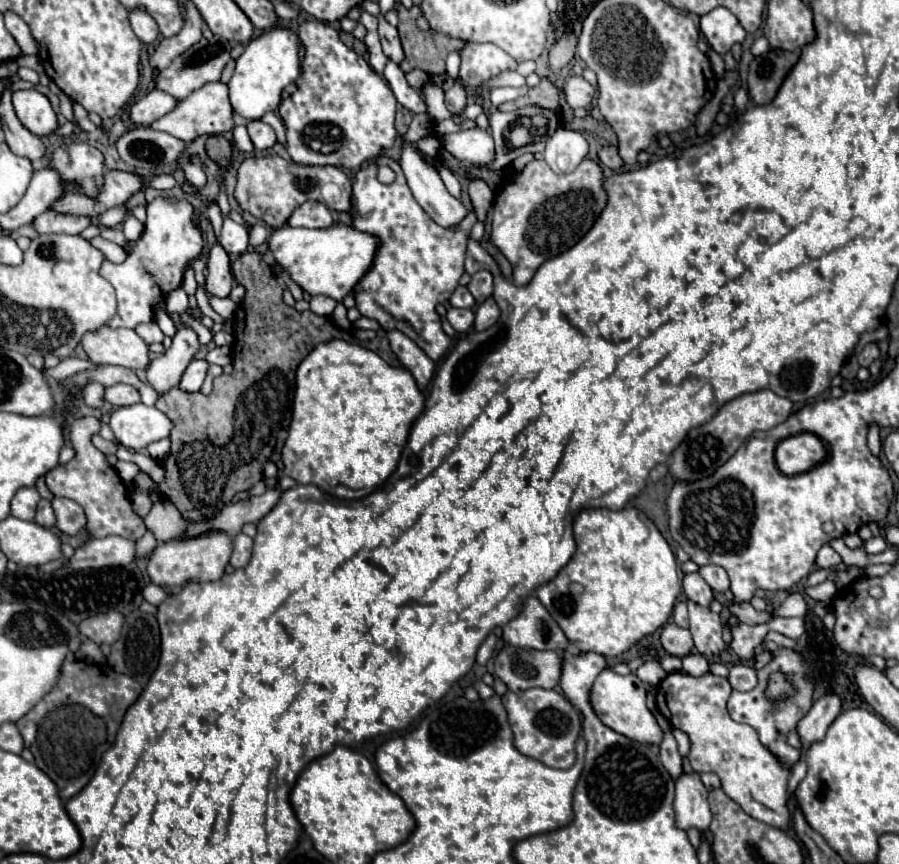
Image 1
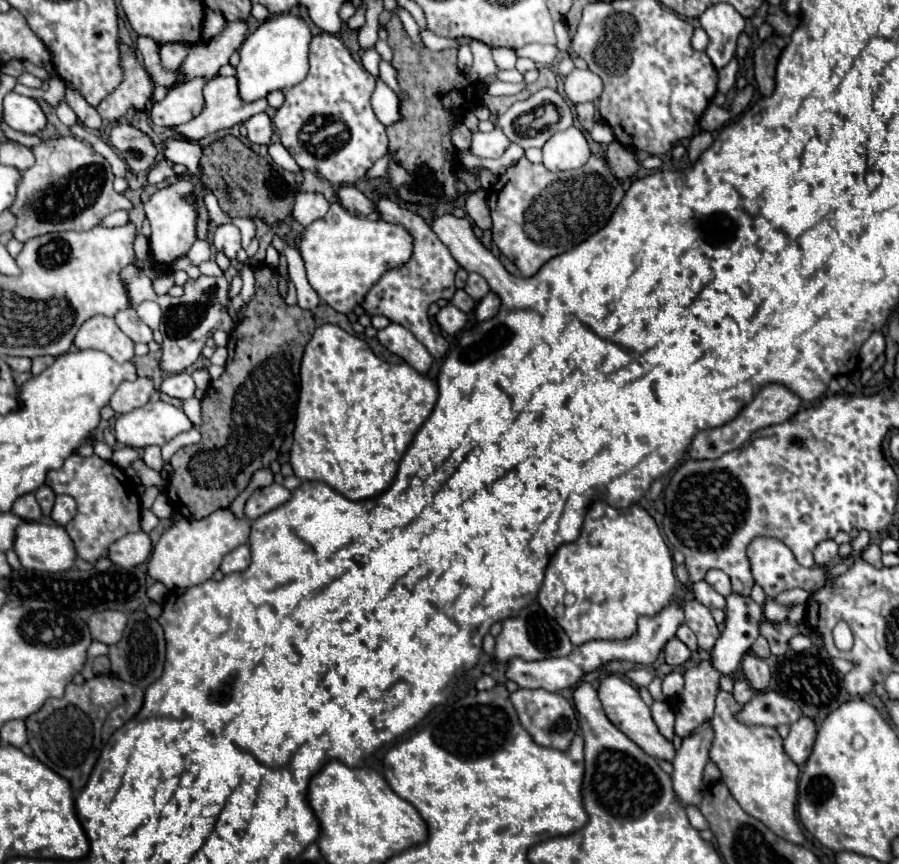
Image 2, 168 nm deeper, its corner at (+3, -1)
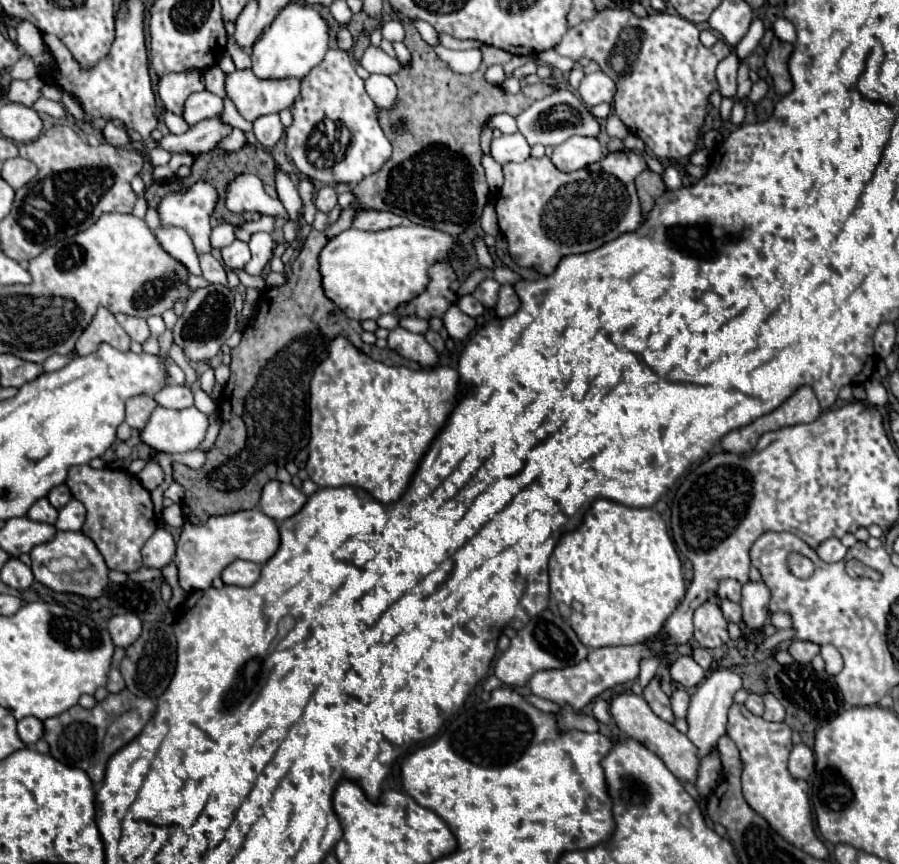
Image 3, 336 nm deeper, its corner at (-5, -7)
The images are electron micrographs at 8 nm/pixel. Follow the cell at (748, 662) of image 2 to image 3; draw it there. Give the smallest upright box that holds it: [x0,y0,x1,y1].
[762,692,784,722]

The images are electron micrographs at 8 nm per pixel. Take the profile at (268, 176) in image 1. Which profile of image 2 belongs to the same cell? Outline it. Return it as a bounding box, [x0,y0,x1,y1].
[338,186,376,214]

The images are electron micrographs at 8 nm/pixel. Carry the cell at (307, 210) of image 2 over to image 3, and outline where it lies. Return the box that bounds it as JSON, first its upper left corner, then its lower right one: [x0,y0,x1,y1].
[314,186,338,212]

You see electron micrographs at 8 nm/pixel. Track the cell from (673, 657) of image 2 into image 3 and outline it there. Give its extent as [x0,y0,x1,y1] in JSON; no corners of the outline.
[670,656,704,688]

